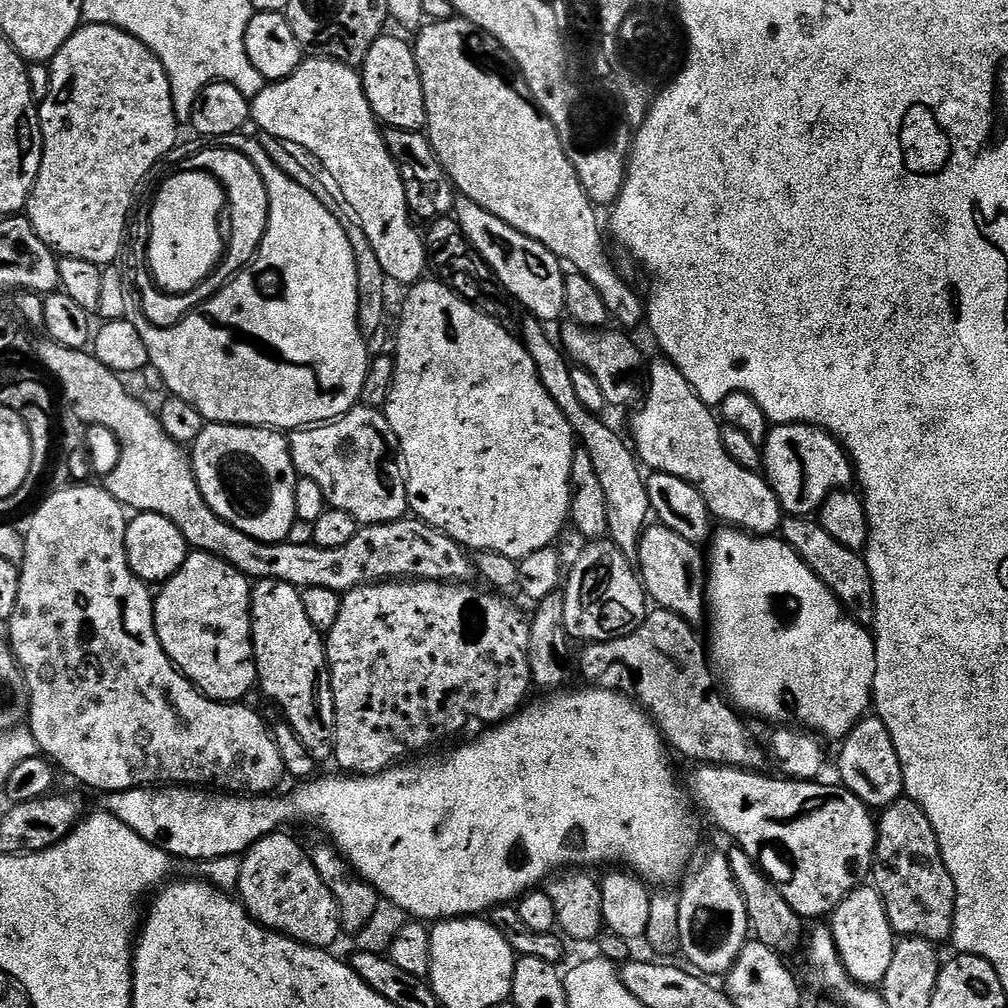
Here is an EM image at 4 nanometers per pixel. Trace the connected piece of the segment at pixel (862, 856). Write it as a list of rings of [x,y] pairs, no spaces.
[[[702,764],[693,769],[692,777],[686,783],[691,803],[695,807],[697,804],[732,842],[753,857],[763,844],[781,844],[788,851],[796,869],[782,891],[789,906],[805,921],[811,922],[815,916],[831,917],[837,906],[871,877],[872,863],[876,861],[877,821],[871,816],[869,806],[839,783],[820,784],[816,780],[791,778],[775,780],[772,776],[760,776],[764,774],[756,770],[719,768],[717,764]]]

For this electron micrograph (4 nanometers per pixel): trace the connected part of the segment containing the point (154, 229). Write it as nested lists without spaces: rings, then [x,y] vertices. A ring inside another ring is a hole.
[[[175,171],[171,175],[161,184],[150,210],[148,264],[154,276],[152,282],[155,287],[179,292],[180,289],[191,289],[223,259],[226,240],[222,217],[226,208],[226,197],[220,180],[208,171]]]

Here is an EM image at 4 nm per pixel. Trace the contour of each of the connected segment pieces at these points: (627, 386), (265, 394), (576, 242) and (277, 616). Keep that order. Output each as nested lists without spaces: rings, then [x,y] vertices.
[[[568,322],[560,332],[559,343],[573,365],[585,368],[590,374],[594,374],[594,380],[598,382],[598,386],[602,386],[602,394],[606,394],[608,403],[613,409],[616,407],[632,410],[642,400],[642,384],[641,381],[640,384],[636,381],[636,371],[640,367],[641,369],[645,367],[644,360],[640,357],[639,346],[628,337],[631,335],[627,331],[608,331]]]
[[[235,132],[229,136],[219,137],[218,144],[221,148],[232,148],[235,152],[241,152],[258,170],[258,174],[263,178],[264,185],[268,191],[268,225],[266,234],[260,243],[260,249],[256,251],[255,256],[249,262],[247,268],[241,268],[228,283],[216,291],[216,293],[205,300],[202,305],[202,312],[208,316],[196,316],[200,314],[189,314],[183,316],[176,324],[171,324],[168,328],[158,328],[150,318],[146,318],[144,305],[140,303],[140,294],[137,285],[132,282],[125,282],[122,290],[126,294],[126,314],[124,319],[130,322],[130,326],[135,326],[138,334],[142,334],[142,342],[146,342],[148,351],[148,362],[158,368],[164,379],[164,387],[169,393],[186,402],[190,402],[204,416],[205,421],[214,424],[243,424],[250,428],[271,428],[273,430],[295,430],[298,428],[307,428],[318,424],[326,424],[330,420],[337,420],[339,416],[344,416],[360,404],[360,395],[362,394],[362,382],[366,382],[366,370],[370,359],[368,352],[369,341],[360,333],[358,324],[358,273],[355,270],[354,250],[350,250],[350,238],[346,238],[346,230],[314,198],[311,187],[294,182],[262,150],[259,139],[255,135],[244,136],[240,132]]]
[[[463,18],[433,20],[425,23],[423,27],[415,33],[415,36],[414,51],[416,61],[418,62],[418,74],[422,80],[422,98],[426,98],[426,122],[428,123],[426,135],[429,142],[434,146],[434,154],[438,154],[438,162],[442,162],[445,177],[454,185],[455,191],[459,193],[459,195],[465,196],[468,200],[478,202],[478,206],[490,210],[490,214],[502,218],[502,222],[514,226],[514,230],[526,234],[526,238],[534,238],[534,242],[542,242],[542,246],[546,246],[546,250],[550,250],[560,261],[567,262],[569,265],[572,263],[572,268],[575,269],[577,273],[584,275],[593,283],[594,288],[598,290],[598,294],[605,300],[609,317],[611,317],[613,321],[616,319],[617,322],[620,323],[617,325],[619,325],[621,329],[633,330],[632,328],[638,327],[639,324],[641,327],[646,320],[646,306],[642,301],[642,296],[639,296],[639,294],[616,273],[616,268],[612,265],[612,260],[608,257],[607,250],[604,249],[604,236],[600,233],[600,220],[596,217],[596,212],[598,212],[597,205],[593,204],[592,199],[582,190],[582,182],[578,182],[578,174],[574,170],[570,158],[566,158],[566,150],[562,150],[562,142],[558,138],[558,134],[554,130],[550,118],[546,118],[544,113],[536,107],[530,94],[530,86],[519,68],[513,64],[508,51],[506,51],[489,32],[480,31],[479,28],[475,28],[471,22]]]
[[[277,580],[255,581],[252,589],[252,653],[256,659],[256,678],[259,691],[264,691],[284,711],[283,719],[317,762],[331,761],[336,738],[336,715],[332,684],[328,681],[328,654],[325,637],[306,618],[301,589],[290,582]]]

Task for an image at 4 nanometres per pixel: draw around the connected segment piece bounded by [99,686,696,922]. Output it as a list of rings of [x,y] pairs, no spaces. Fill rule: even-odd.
[[[591,686],[583,687],[577,692],[556,690],[551,694],[541,695],[544,696],[541,700],[533,699],[525,703],[515,716],[509,716],[507,720],[481,731],[484,733],[477,740],[472,740],[469,744],[446,753],[445,756],[432,756],[429,760],[416,758],[411,762],[388,768],[378,776],[335,774],[336,776],[328,776],[325,780],[312,778],[307,782],[297,783],[297,788],[293,792],[286,793],[285,796],[225,794],[220,790],[205,790],[200,786],[145,786],[121,792],[103,793],[99,797],[99,807],[114,818],[118,818],[118,822],[126,822],[126,826],[130,826],[130,830],[134,830],[138,838],[150,842],[156,848],[161,848],[169,856],[173,858],[181,856],[184,860],[200,860],[199,862],[217,860],[220,856],[239,857],[252,845],[257,844],[263,836],[271,836],[273,832],[281,831],[284,825],[280,824],[288,824],[291,820],[313,820],[314,823],[324,827],[325,834],[329,836],[325,837],[344,857],[355,875],[372,885],[387,903],[402,909],[409,917],[420,922],[479,917],[487,908],[492,908],[495,904],[504,904],[507,900],[519,901],[521,896],[543,885],[549,877],[559,873],[565,866],[588,866],[584,864],[600,864],[603,860],[625,860],[629,864],[627,867],[636,876],[660,884],[656,886],[668,886],[676,875],[679,877],[689,867],[688,859],[691,858],[692,847],[696,844],[695,838],[692,837],[692,820],[688,817],[690,800],[685,789],[681,785],[681,789],[676,785],[676,772],[672,769],[673,757],[670,755],[670,749],[652,717],[635,700],[621,696],[619,692]]]

